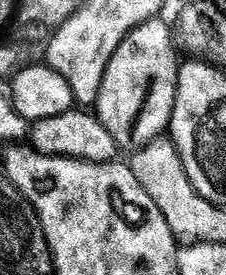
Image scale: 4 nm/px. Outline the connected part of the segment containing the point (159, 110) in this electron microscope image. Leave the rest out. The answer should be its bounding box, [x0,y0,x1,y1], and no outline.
[96,16,180,145]

